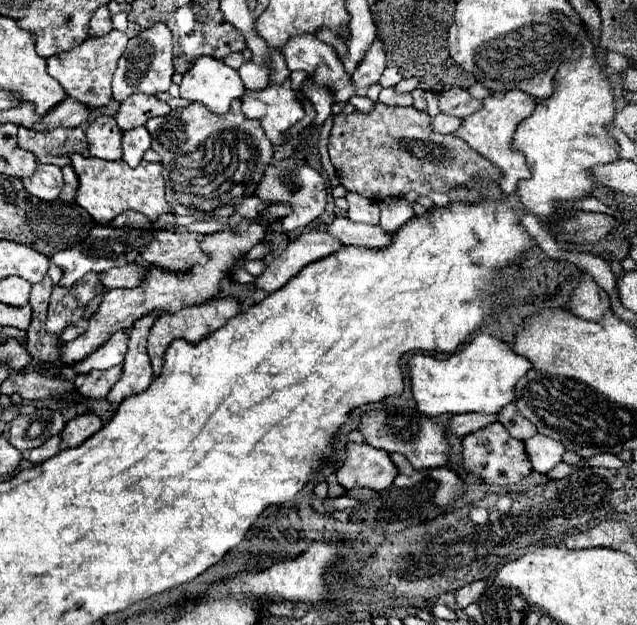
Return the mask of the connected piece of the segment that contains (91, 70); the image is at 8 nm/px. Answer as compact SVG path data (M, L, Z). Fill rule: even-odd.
M112 30L100 38L86 38L76 50L48 58L48 74L60 82L68 98L74 98L90 108L106 106L112 100L110 82L116 70L116 62L126 48L126 42L128 42L128 36L118 30Z

